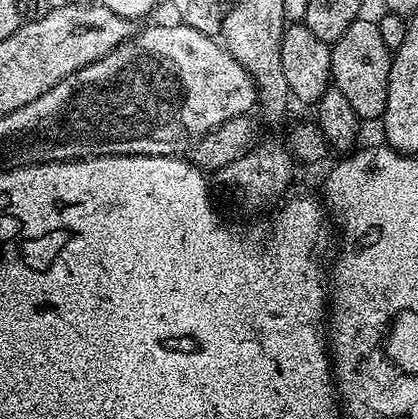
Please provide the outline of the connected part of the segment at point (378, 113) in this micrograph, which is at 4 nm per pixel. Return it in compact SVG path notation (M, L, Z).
M359 18L331 45L332 84L342 90L342 95L354 106L354 114L361 121L379 121L386 110L388 97L388 75L392 65L392 52L382 42L376 20Z

